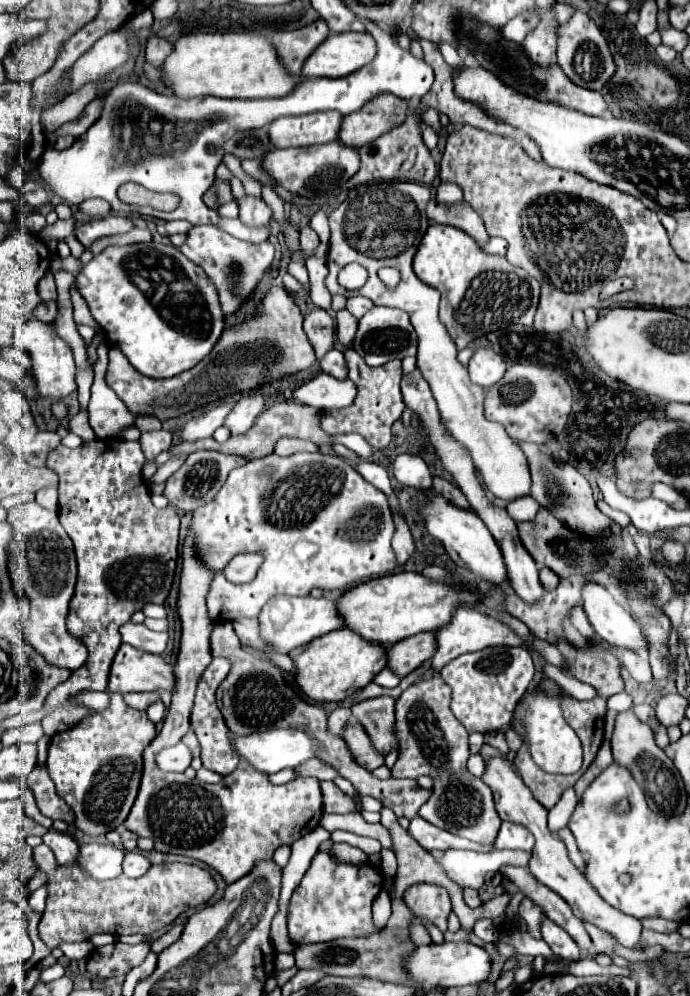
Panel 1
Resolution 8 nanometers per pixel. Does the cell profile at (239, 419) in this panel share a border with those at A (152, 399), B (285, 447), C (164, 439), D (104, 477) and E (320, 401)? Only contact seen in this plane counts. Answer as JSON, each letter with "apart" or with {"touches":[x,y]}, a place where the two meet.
{"A":{"touches":[250,390]},"B":"apart","C":"apart","D":"apart","E":"apart"}

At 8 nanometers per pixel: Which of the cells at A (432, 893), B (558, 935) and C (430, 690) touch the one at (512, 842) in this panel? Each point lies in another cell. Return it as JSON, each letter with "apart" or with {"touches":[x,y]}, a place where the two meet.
{"A":"apart","B":"apart","C":{"touches":[497,834]}}

